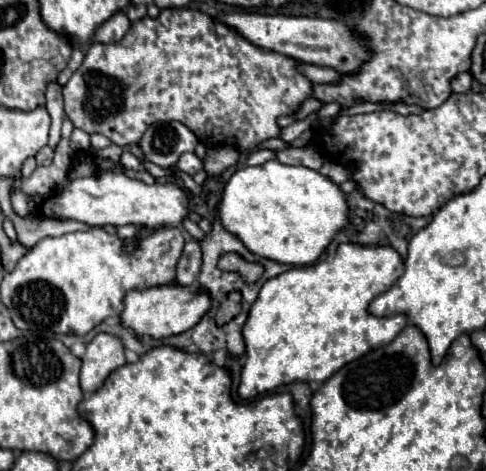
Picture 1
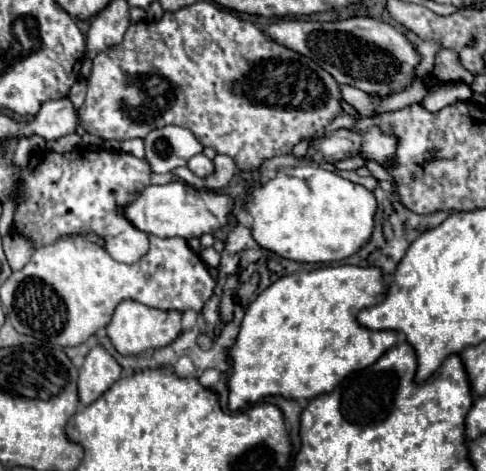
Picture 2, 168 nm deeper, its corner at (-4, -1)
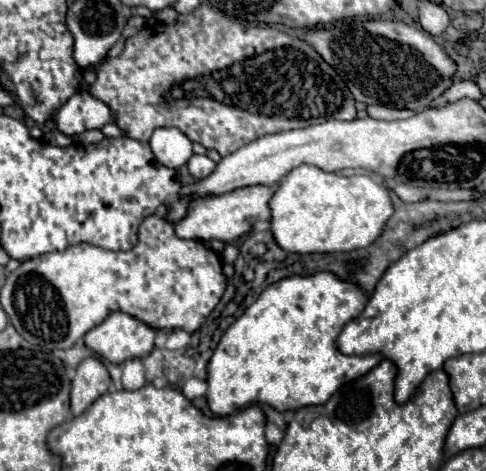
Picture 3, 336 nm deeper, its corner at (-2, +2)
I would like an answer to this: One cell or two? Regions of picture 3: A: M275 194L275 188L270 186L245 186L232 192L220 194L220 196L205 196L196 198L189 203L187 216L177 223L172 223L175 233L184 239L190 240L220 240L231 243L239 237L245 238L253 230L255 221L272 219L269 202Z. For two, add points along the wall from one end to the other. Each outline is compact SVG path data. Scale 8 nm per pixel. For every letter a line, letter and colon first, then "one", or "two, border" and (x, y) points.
A: one

